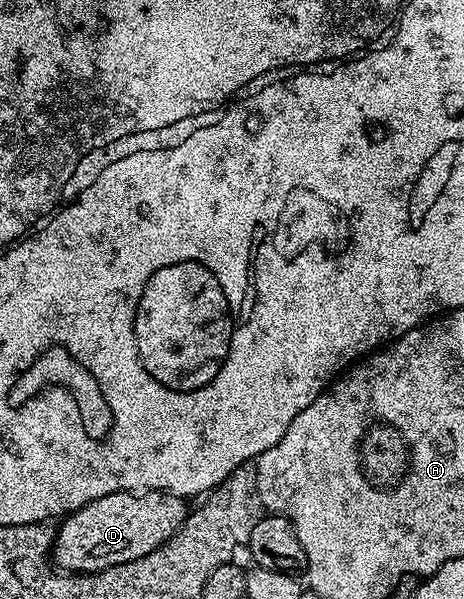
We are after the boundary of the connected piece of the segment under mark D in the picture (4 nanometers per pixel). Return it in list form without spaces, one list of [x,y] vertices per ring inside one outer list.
[[[115,492],[106,494],[77,512],[63,517],[64,544],[74,546],[74,559],[89,573],[101,572],[110,566],[130,562],[150,554],[180,529],[190,511],[185,497],[172,492]]]

